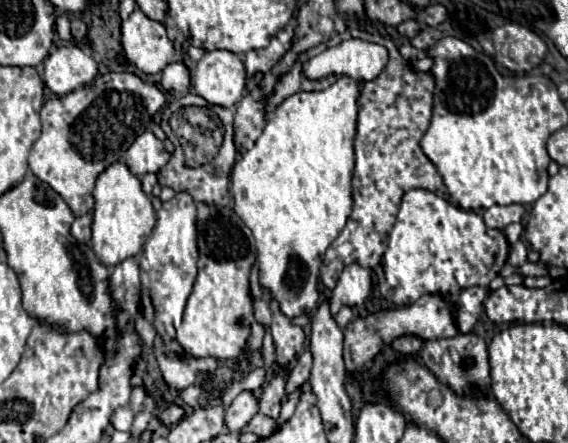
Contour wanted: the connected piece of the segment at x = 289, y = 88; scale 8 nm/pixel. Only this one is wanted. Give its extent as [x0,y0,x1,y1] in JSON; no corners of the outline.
[267,32,351,112]

